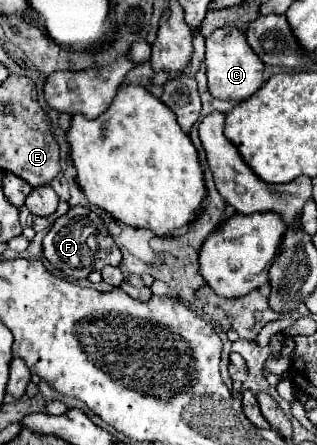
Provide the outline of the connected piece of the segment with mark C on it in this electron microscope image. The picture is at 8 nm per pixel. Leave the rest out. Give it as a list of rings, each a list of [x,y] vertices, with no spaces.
[[[220,28],[212,36],[206,38],[206,76],[208,76],[208,90],[218,100],[234,100],[244,102],[252,94],[258,92],[258,88],[264,84],[262,72],[264,64],[250,52],[250,46],[246,44],[246,36],[238,32],[238,28]]]

